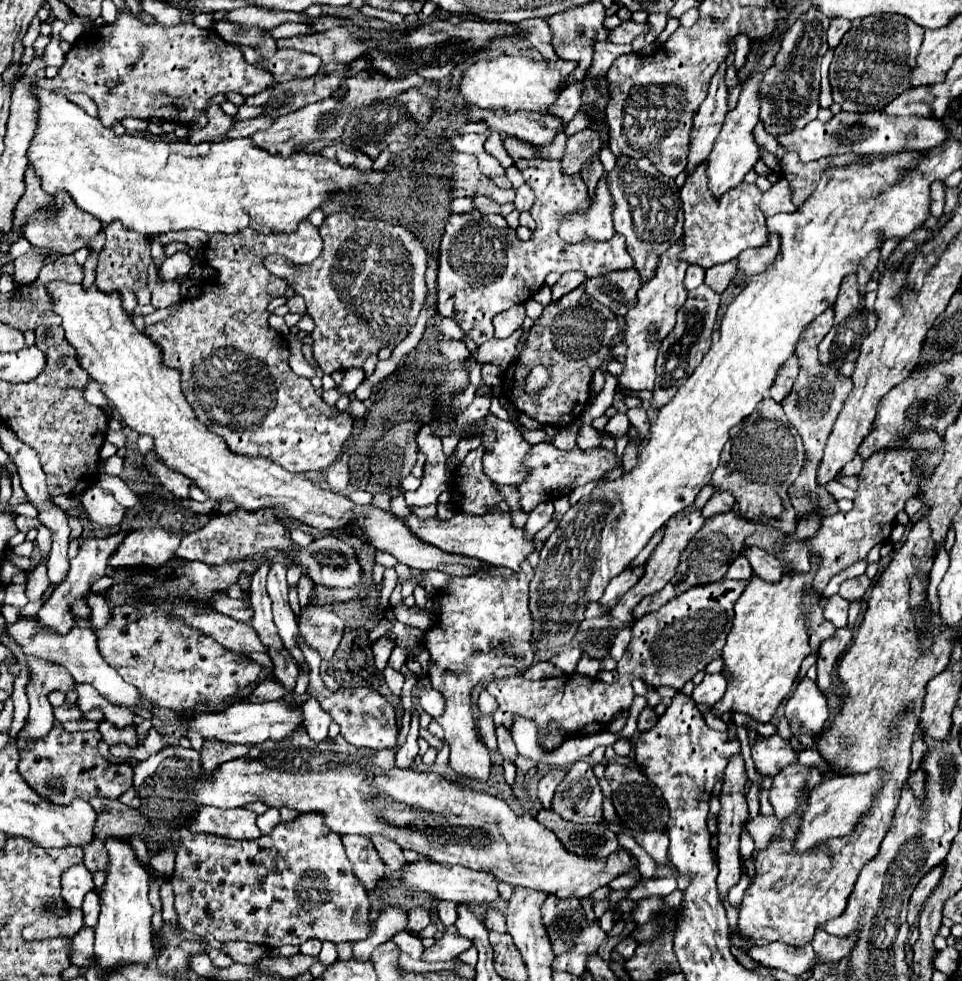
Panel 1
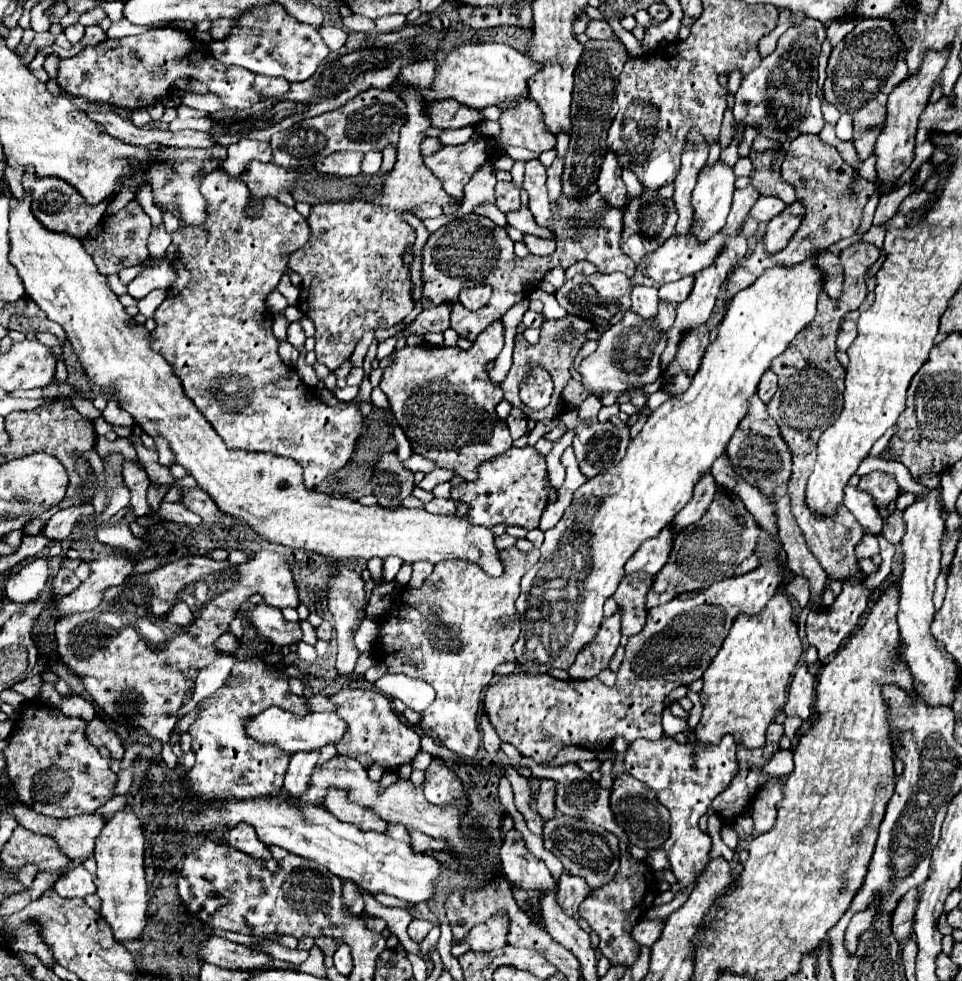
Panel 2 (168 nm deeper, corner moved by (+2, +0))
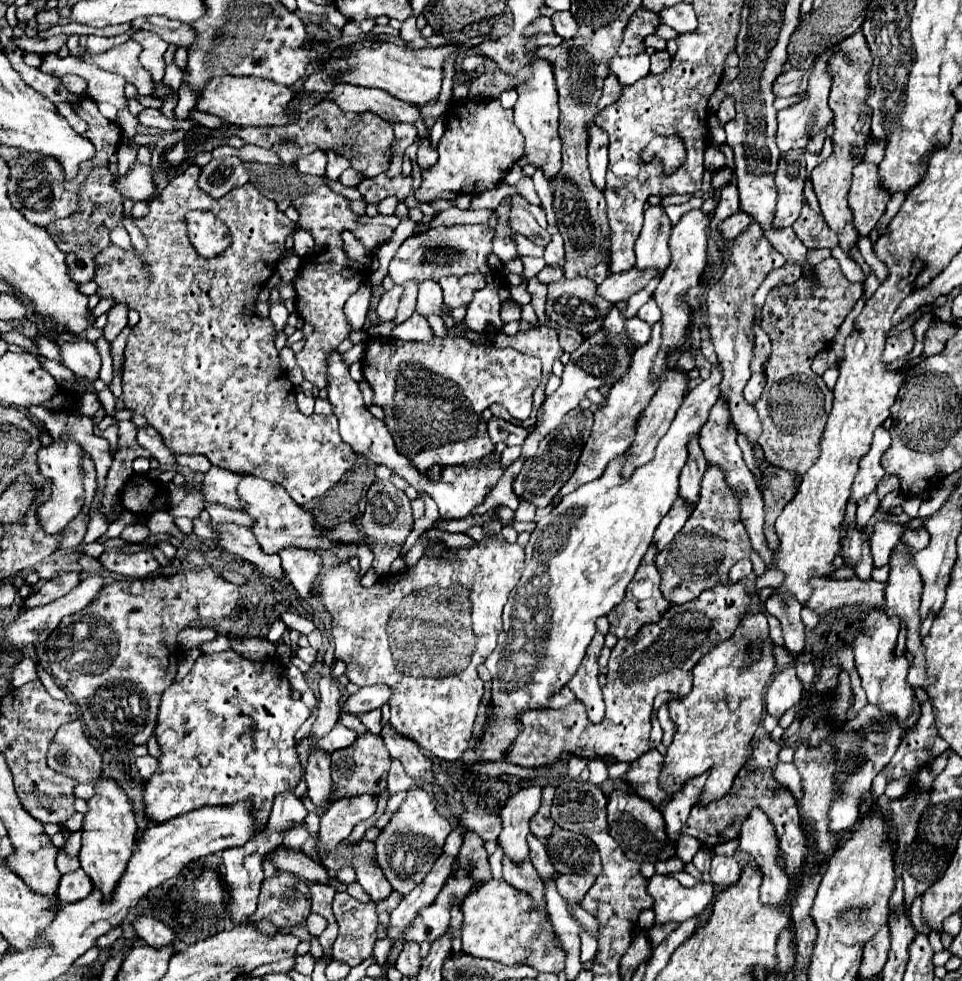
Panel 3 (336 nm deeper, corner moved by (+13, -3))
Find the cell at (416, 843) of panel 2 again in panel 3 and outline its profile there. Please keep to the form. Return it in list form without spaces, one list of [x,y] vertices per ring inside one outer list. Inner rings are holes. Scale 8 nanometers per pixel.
[[[413,786],[407,792],[407,798],[399,806],[399,810],[393,814],[393,818],[389,820],[389,824],[383,828],[381,836],[375,842],[379,864],[383,864],[381,870],[387,876],[389,884],[403,896],[411,892],[425,878],[425,874],[433,868],[435,860],[443,852],[445,838],[451,830],[453,828],[449,820],[435,810],[435,804],[431,796],[427,794],[427,790]]]

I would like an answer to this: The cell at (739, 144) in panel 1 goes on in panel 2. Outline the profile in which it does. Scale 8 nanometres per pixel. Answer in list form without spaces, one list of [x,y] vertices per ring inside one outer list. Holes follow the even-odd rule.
[[[722,161],[700,171],[698,185],[692,195],[694,221],[690,227],[696,241],[708,241],[724,227],[732,205],[734,179],[732,167]]]

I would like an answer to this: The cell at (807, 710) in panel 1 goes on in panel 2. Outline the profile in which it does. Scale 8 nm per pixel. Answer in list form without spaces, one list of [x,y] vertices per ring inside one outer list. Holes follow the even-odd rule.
[[[802,665],[796,669],[794,679],[788,689],[788,701],[784,705],[784,713],[788,717],[796,715],[802,721],[810,721],[814,717],[814,677],[808,673],[808,669]]]

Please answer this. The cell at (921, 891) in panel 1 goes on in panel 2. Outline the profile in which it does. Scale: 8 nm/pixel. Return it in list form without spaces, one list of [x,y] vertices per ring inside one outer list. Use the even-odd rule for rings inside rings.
[[[910,889],[900,903],[896,905],[892,913],[892,933],[898,943],[904,943],[912,935],[912,921],[914,921],[914,909],[918,901],[918,889]]]

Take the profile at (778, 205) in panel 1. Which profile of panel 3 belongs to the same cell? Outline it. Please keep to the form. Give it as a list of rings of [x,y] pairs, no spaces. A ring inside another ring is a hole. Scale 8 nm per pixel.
[[[737,212],[735,216],[731,216],[731,220],[727,220],[727,224],[723,224],[723,236],[727,236],[729,240],[733,240],[733,238],[737,238],[743,230],[747,230],[751,222],[753,222],[751,214],[747,214],[747,212]]]

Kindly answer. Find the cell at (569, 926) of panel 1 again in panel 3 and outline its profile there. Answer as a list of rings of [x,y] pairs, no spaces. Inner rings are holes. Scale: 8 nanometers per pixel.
[[[565,874],[557,878],[557,890],[567,902],[567,910],[573,920],[575,920],[573,908],[583,900],[585,892],[593,886],[593,882],[595,882],[595,876],[589,876],[589,874]]]

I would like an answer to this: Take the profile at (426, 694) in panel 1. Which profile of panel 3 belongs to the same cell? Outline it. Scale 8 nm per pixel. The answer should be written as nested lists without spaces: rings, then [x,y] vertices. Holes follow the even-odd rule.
[[[387,684],[363,686],[363,688],[359,688],[359,692],[355,692],[347,698],[343,710],[351,712],[351,714],[371,712],[375,708],[383,708],[385,704],[389,704],[391,696],[393,696],[393,690]]]

